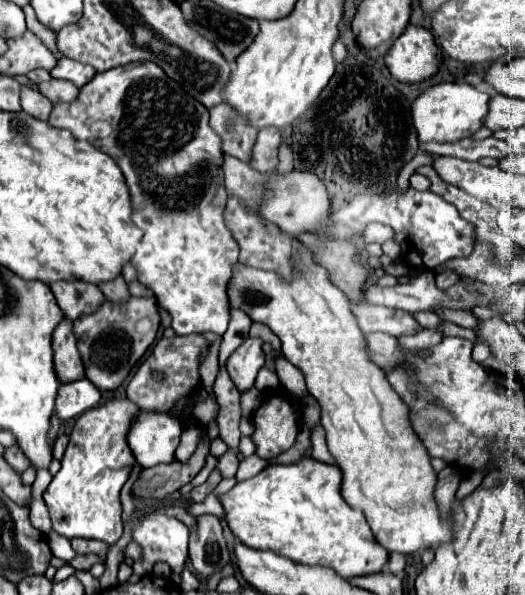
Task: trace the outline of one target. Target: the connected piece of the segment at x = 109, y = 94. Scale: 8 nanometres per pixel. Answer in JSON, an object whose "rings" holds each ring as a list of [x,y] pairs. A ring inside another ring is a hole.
{"rings":[[[146,61],[96,73],[94,79],[80,89],[74,101],[54,105],[48,123],[72,131],[72,135],[80,141],[90,141],[110,155],[122,169],[130,189],[132,221],[144,231],[130,263],[138,271],[138,283],[148,287],[156,295],[158,307],[170,313],[170,327],[176,335],[208,331],[222,335],[230,321],[226,283],[232,275],[232,263],[238,259],[238,245],[224,221],[226,189],[220,169],[224,163],[224,151],[218,133],[208,123],[208,109],[188,95],[176,81],[166,77],[158,65]],[[96,121],[110,123],[112,133],[96,137],[92,133],[92,125]]]}

